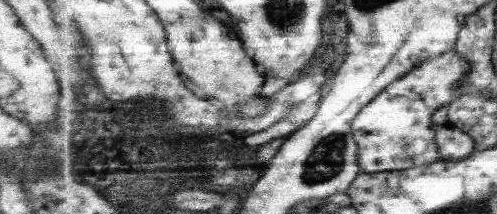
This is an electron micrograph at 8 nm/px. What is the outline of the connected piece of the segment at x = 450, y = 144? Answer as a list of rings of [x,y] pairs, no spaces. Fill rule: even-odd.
[[[447,125],[437,129],[435,133],[444,160],[461,161],[477,151],[475,137],[462,128]]]

